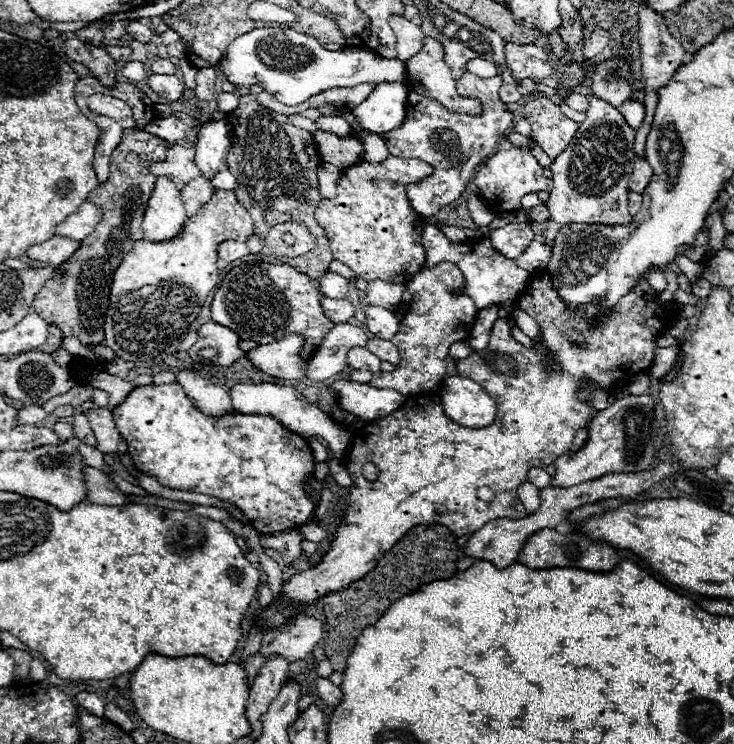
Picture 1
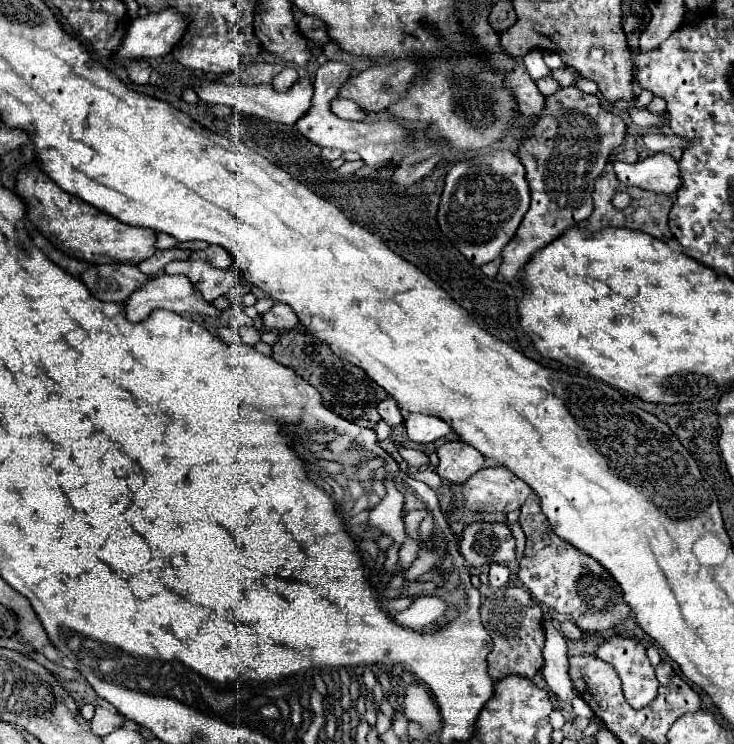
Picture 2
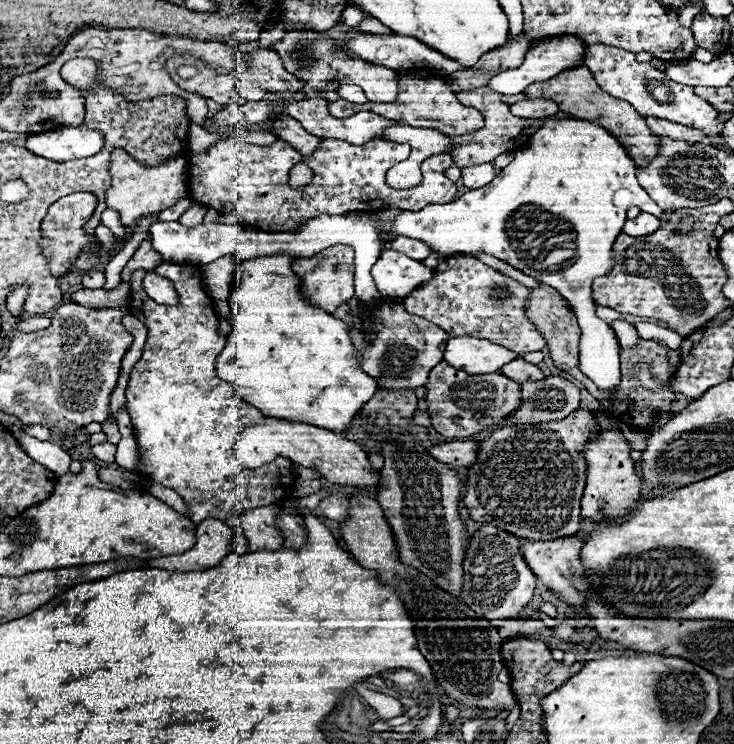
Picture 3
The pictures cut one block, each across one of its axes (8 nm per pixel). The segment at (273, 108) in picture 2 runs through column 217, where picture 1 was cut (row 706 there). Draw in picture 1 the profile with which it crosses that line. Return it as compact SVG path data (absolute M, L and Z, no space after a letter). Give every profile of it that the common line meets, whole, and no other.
M80 692L80 694L76 694L76 702L82 706L82 708L86 708L90 714L103 717L105 712L105 705L96 694L92 694L92 692Z

